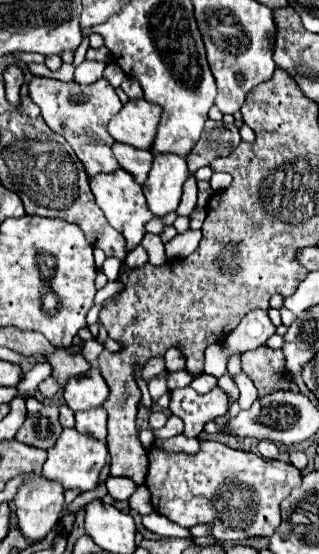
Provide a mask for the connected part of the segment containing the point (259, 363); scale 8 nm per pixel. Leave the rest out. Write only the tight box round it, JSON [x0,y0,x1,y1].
[242,348,294,396]

